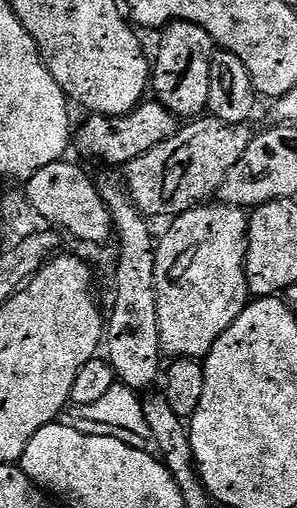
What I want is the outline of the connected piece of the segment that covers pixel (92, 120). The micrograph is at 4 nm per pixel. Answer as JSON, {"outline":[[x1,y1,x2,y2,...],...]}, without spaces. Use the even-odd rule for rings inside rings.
{"outline":[[143,101,127,115,96,115,85,116,82,124,77,124,72,135,72,143,86,159,95,159,98,163,107,163,110,167,125,168,136,157,148,153,148,149,156,149,168,137,177,133,180,120,168,108,157,101]]}

